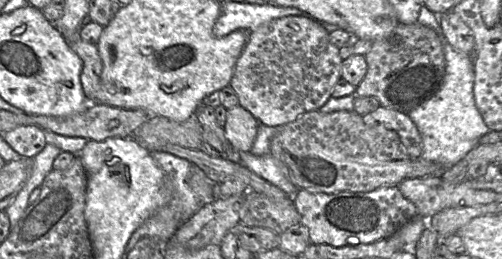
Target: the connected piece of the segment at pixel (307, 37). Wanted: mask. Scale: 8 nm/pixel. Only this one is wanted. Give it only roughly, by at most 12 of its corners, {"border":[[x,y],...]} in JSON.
{"border":[[323,24],[251,30],[229,85],[260,124],[319,110],[341,78]]}

